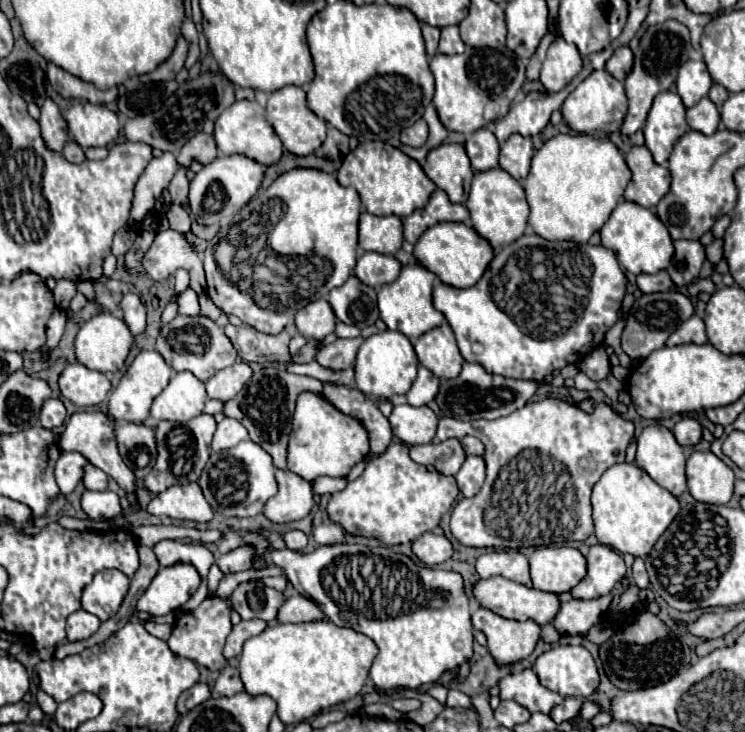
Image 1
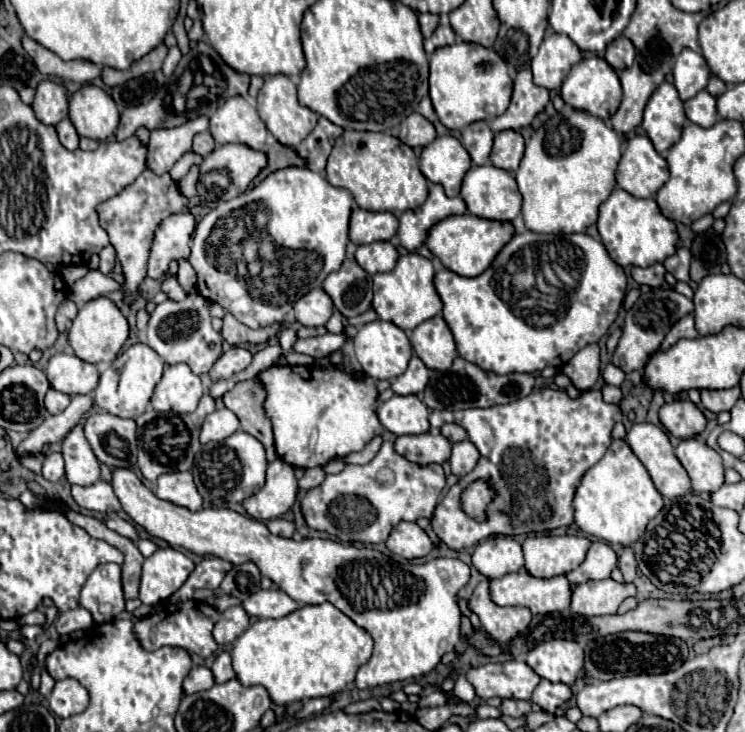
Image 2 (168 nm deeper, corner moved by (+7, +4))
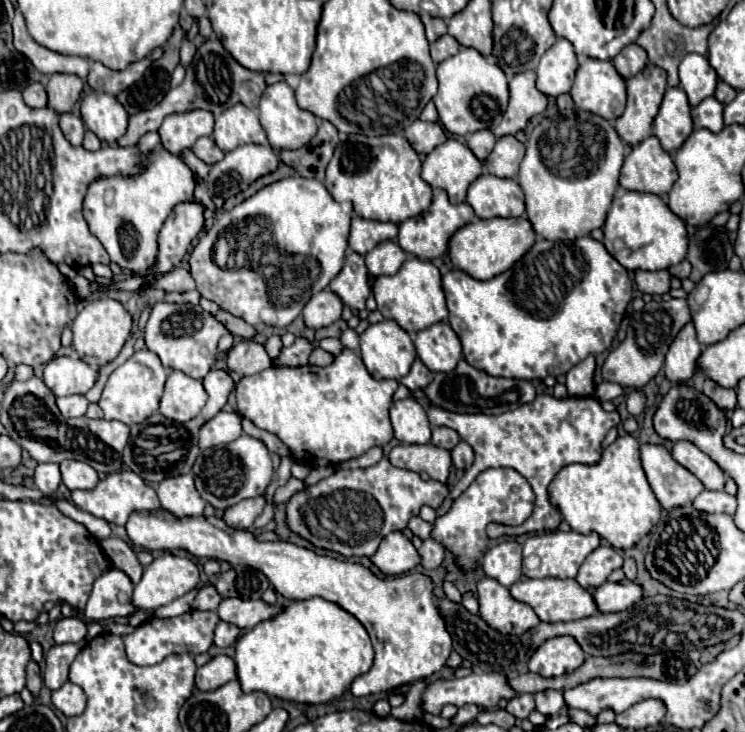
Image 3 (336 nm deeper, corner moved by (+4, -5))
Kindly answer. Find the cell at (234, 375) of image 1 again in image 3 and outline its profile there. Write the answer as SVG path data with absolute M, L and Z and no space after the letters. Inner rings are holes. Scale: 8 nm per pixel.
M242 340L228 352L228 370L240 376L252 376L272 366L264 346L256 340Z

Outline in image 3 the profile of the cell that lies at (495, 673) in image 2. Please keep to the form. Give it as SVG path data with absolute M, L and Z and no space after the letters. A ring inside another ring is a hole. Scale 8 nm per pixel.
M472 672L464 678L438 680L428 686L424 692L424 710L430 714L440 714L446 704L476 704L484 710L492 710L500 700L510 700L512 696L518 694L508 688L508 678L504 674Z

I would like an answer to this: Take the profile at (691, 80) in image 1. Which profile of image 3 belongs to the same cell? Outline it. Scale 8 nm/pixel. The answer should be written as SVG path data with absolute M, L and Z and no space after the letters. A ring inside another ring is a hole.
M688 54L680 62L680 86L684 88L690 106L696 106L704 98L712 96L718 84L714 68L708 64L706 56Z

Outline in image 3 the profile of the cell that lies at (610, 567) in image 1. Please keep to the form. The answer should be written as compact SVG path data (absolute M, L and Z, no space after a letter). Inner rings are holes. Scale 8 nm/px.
M598 546L580 566L576 582L586 590L598 588L608 580L610 572L614 572L620 566L622 566L622 556L612 546Z

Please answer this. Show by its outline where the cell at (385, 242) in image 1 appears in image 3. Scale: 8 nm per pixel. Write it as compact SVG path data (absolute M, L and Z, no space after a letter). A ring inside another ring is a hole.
M354 216L348 246L354 252L358 252L360 256L364 256L376 244L380 244L384 240L394 240L396 236L398 236L398 226L394 222L376 222L376 220L366 220L366 218Z

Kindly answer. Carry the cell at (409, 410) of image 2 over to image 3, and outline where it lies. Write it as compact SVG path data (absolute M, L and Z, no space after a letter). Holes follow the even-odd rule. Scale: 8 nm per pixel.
M404 398L392 404L390 420L394 428L394 438L404 444L428 444L430 442L430 424L426 410L414 400Z

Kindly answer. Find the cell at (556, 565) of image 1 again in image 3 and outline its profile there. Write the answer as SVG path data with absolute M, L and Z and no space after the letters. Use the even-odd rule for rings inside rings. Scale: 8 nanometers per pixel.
M542 532L530 535L524 544L524 574L528 578L574 578L584 564L584 560L600 546L596 534L578 534L578 532ZM528 558L536 558L536 564L526 566Z

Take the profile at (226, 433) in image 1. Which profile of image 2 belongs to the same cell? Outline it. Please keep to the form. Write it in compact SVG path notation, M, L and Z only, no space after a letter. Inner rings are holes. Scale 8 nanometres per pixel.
M215 409L211 415L205 417L205 423L201 427L201 443L209 441L221 441L233 435L239 429L239 419L229 409Z

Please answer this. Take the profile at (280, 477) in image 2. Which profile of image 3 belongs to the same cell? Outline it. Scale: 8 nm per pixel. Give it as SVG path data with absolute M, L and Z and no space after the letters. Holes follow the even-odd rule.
M258 496L258 498L248 498L242 500L240 504L228 508L224 512L224 522L232 528L252 528L254 520L262 514L266 506L266 496Z

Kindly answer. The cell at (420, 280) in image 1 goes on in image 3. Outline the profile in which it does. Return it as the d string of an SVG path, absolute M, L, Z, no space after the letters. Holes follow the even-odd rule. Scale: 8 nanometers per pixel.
M410 258L394 276L378 276L374 280L374 298L378 302L380 314L388 320L398 322L400 328L404 328L408 334L420 332L448 318L448 308L440 284L440 272L428 260Z

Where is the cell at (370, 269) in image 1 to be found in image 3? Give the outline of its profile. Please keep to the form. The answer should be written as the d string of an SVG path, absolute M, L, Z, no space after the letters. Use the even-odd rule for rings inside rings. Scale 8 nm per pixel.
M392 240L380 242L372 252L366 256L366 268L372 278L376 276L394 276L400 270L400 264L408 258L408 254Z

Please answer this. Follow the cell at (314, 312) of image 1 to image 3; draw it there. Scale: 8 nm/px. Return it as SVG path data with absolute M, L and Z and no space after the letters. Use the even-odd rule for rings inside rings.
M318 292L304 306L304 324L312 330L334 324L342 314L342 300L334 292Z

